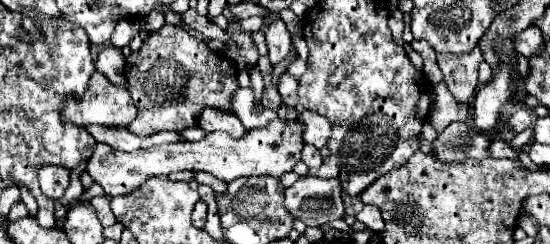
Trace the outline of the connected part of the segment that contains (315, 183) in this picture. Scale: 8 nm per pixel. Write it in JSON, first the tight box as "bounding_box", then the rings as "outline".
{"bounding_box":[285,176,345,226],"outline":[[[307,176],[285,190],[285,208],[305,224],[323,226],[343,218],[345,208],[341,192],[339,180]]]}

